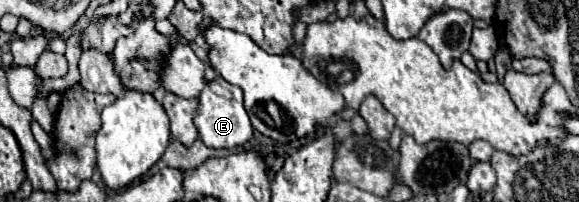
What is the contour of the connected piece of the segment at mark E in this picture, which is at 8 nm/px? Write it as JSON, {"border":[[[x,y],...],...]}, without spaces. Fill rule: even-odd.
{"border":[[[218,75],[214,81],[206,83],[202,93],[198,95],[198,101],[200,101],[200,109],[198,109],[196,125],[204,145],[214,149],[234,149],[252,139],[254,129],[252,129],[248,111],[244,109],[244,93],[240,87],[230,85]]]}

